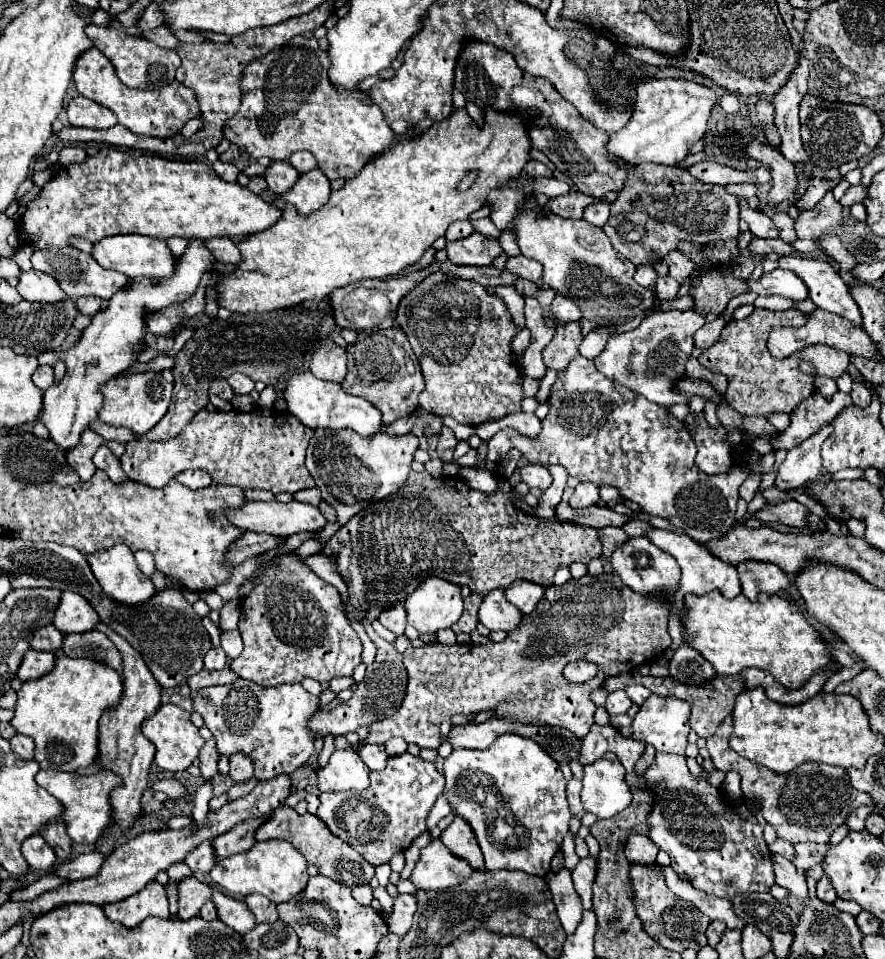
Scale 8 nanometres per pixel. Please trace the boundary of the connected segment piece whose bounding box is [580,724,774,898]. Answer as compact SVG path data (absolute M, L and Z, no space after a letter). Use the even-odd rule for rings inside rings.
M592 724L590 732L582 738L582 746L580 746L580 762L582 764L590 764L598 758L602 758L602 754L606 752L614 752L620 760L620 764L626 768L626 784L630 788L640 788L642 784L652 784L650 792L656 794L654 796L654 804L652 804L652 812L648 814L648 838L664 852L668 852L672 866L676 868L676 872L680 876L684 876L694 888L706 892L706 894L714 894L720 898L728 898L740 892L768 892L770 886L774 884L774 872L772 872L772 854L762 838L762 826L758 824L758 820L754 818L754 814L750 814L746 820L740 820L736 812L732 812L732 808L728 804L722 802L722 794L716 792L716 788L708 782L708 774L706 770L702 770L700 776L692 776L688 766L686 766L686 758L678 756L678 754L656 754L654 764L646 770L644 776L636 776L634 774L634 764L636 760L644 754L646 744L634 740L632 736L622 736L620 730L616 730L614 726L606 724Z

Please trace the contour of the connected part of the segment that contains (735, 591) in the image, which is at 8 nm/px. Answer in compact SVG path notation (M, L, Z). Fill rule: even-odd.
M654 528L654 530L646 532L646 536L658 548L666 550L668 554L672 554L676 558L676 562L682 570L682 584L678 586L678 594L706 594L710 590L718 590L724 598L736 598L742 592L736 568L732 564L726 564L726 562L718 560L716 556L708 554L706 548L702 548L698 542L694 542L686 534L674 534L674 532L668 532L668 530Z

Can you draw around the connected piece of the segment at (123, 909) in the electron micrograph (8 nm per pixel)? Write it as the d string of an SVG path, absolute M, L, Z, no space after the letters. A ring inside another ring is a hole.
M152 880L144 890L138 894L106 904L104 912L110 920L120 922L124 926L138 926L144 918L148 916L158 916L158 918L168 918L168 900L166 900L166 890L160 882Z

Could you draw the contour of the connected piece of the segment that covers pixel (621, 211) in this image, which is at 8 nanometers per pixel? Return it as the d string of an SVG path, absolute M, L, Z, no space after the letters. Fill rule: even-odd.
M638 164L626 176L626 186L618 192L618 198L610 204L610 220L602 228L610 238L612 246L630 262L648 264L654 256L664 258L666 252L674 250L678 240L690 240L694 244L710 244L718 240L736 238L740 228L740 206L738 198L728 194L720 184L704 184L690 176L688 170L662 164Z

